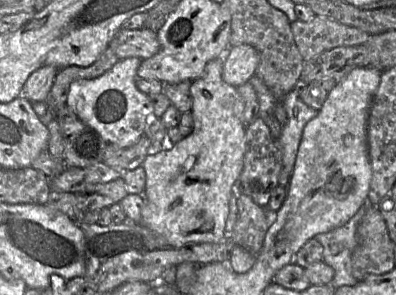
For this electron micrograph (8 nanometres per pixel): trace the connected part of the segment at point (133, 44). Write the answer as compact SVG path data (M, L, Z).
M121 28L109 45L119 60L125 58L148 59L160 50L157 32L141 28Z

